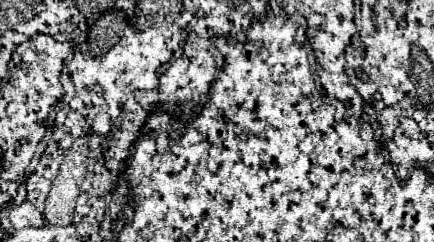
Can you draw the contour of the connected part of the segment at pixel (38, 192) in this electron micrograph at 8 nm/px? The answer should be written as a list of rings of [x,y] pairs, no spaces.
[[[48,181],[26,182],[26,200],[34,204],[41,212],[44,210],[45,201],[48,196]]]

